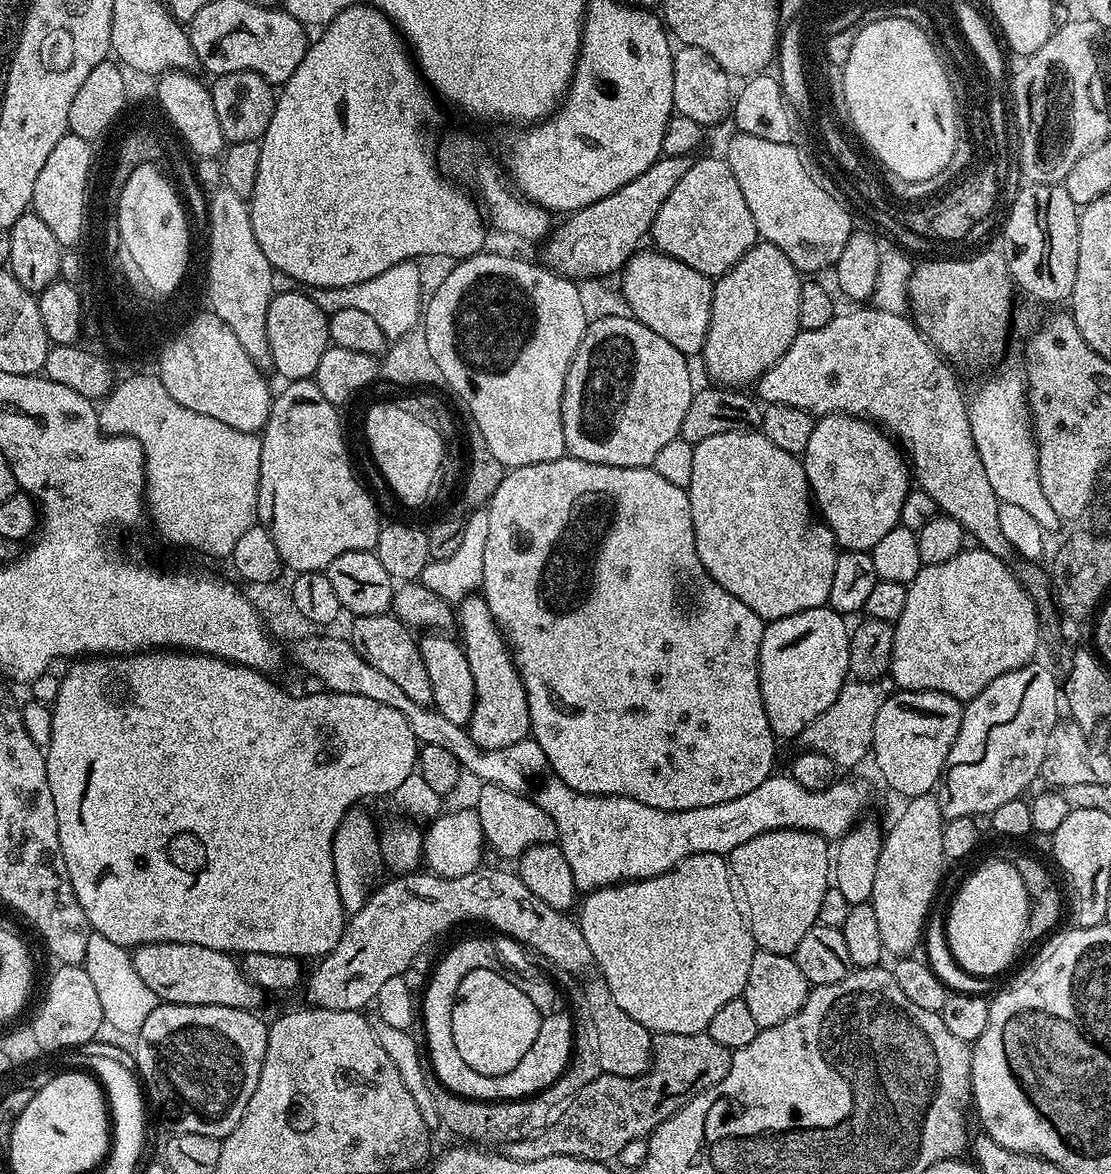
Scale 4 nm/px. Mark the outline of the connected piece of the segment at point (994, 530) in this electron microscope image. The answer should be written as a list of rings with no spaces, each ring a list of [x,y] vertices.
[[[875,306],[853,308],[856,308],[853,312],[841,311],[833,316],[822,330],[801,330],[794,342],[790,342],[790,350],[778,358],[775,366],[760,375],[754,385],[755,395],[765,405],[798,406],[798,410],[811,412],[816,418],[832,412],[845,412],[848,416],[862,416],[879,424],[898,441],[915,483],[934,498],[937,509],[964,527],[965,533],[971,539],[973,536],[979,547],[995,556],[1007,557],[1010,549],[1006,538],[1002,538],[1002,526],[998,526],[1001,502],[994,494],[994,486],[990,486],[990,478],[986,478],[982,458],[978,458],[974,434],[970,430],[966,392],[964,396],[953,365],[925,340],[907,315]]]

